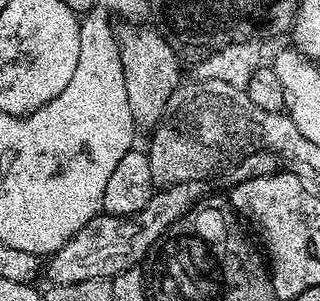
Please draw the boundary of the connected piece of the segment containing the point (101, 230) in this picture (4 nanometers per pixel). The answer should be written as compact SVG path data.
M191 180L158 189L149 203L132 218L120 218L104 212L98 214L83 224L83 228L79 228L79 232L75 232L75 236L71 236L58 250L52 251L48 281L53 284L75 284L79 280L96 278L112 280L119 272L140 267L167 228L194 209L200 203L197 201L208 192L209 186L208 181Z

